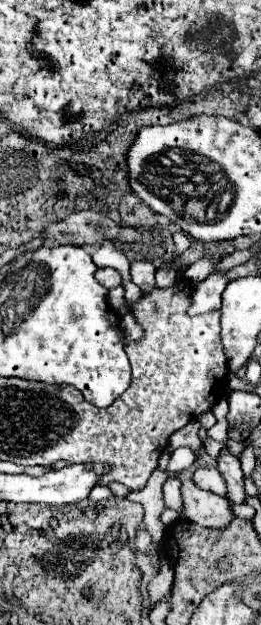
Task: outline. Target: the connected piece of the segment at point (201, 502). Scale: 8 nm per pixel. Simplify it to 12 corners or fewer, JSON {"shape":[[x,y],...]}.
{"shape":[[181,483],[181,519],[223,529],[233,513],[225,497]]}

